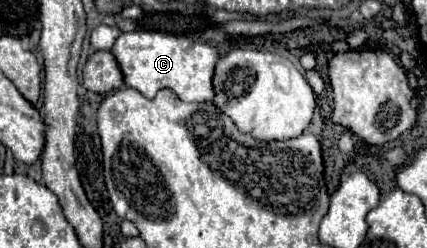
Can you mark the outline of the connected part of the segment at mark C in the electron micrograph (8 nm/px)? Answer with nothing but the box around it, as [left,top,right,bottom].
[92,26,220,102]

